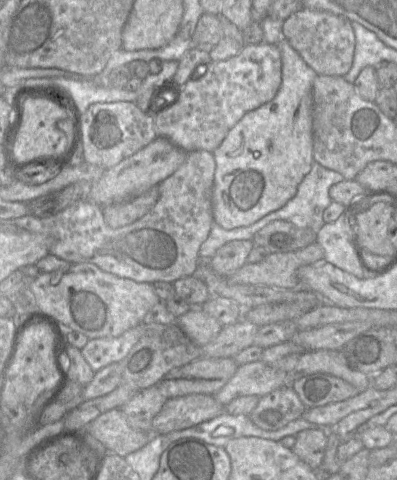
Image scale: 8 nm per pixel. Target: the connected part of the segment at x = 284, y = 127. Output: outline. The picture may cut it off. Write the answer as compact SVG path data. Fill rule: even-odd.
M282 38L277 43L282 59L282 83L276 96L269 102L263 104L255 110L246 113L239 122L228 132L221 145L214 151L216 170L213 187L213 221L226 230L249 226L264 216L282 208L297 193L298 187L303 178L310 172L313 158L313 82L318 75L300 56L300 54Z

